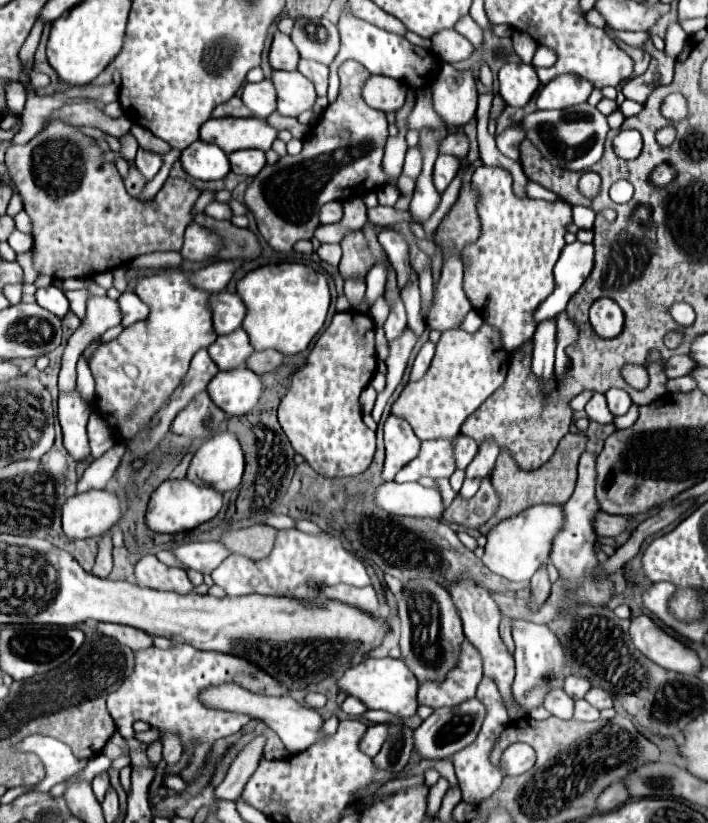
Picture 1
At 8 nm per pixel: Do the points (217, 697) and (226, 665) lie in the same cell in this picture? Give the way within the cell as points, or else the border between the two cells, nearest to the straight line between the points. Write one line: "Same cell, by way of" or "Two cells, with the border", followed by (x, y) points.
Two cells, with the border (252, 717), (238, 712), (208, 707), (200, 699), (200, 695), (204, 691), (208, 691), (209, 688), (221, 687), (223, 684), (236, 684), (259, 696)

